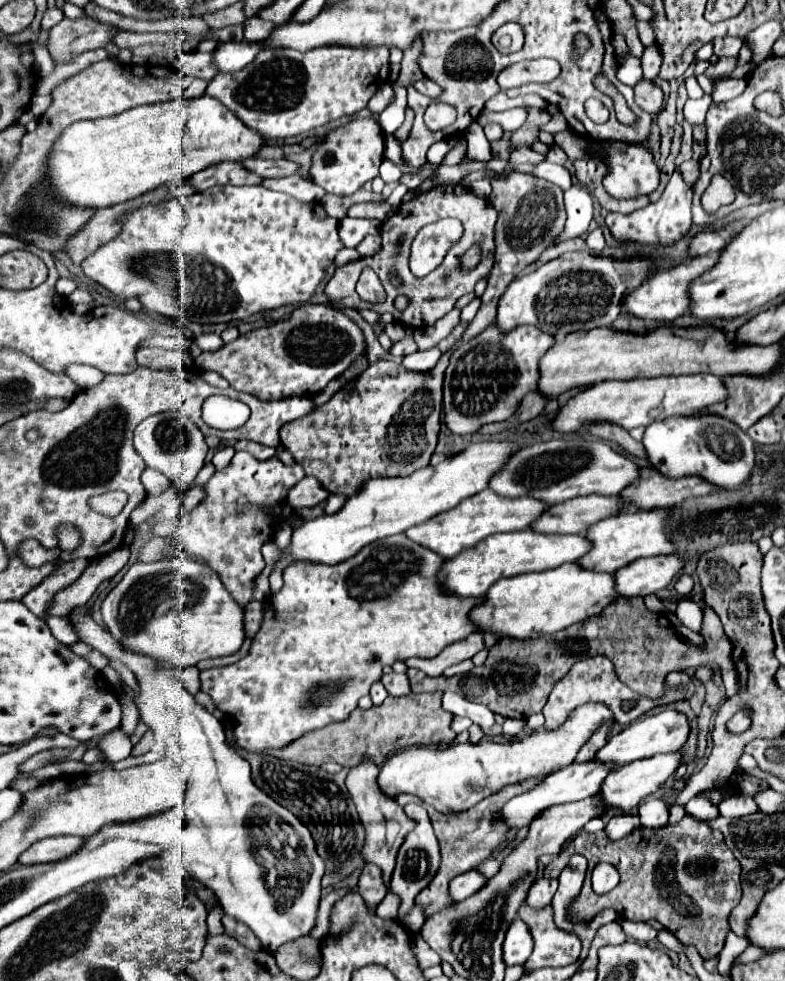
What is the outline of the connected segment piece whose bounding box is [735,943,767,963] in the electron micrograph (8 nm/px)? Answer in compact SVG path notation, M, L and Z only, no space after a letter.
M749 945L737 959L735 959L735 963L749 963L749 961L757 961L757 959L761 959L763 955L767 955L767 951L763 949L763 947L759 947L759 945Z

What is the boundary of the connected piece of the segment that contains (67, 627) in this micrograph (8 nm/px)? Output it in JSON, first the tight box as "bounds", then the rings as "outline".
{"bounds":[51,617,79,645],"outline":[[[51,617],[51,633],[65,645],[73,645],[79,641],[79,633],[71,625],[69,617]]]}

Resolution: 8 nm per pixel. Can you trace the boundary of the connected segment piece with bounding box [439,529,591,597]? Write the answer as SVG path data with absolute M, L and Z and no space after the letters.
M531 529L499 533L483 539L475 549L467 549L459 553L459 557L447 559L447 565L443 565L443 573L439 573L439 581L443 581L443 587L449 593L459 593L461 597L485 595L487 589L503 577L555 569L567 561L581 559L585 553L589 553L589 549L589 539L581 535L545 535Z

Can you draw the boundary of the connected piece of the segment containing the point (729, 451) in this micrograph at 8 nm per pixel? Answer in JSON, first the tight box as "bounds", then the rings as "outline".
{"bounds":[643,413,755,489],"outline":[[[705,413],[705,415],[675,415],[663,421],[655,421],[645,429],[643,447],[649,465],[667,473],[667,477],[685,477],[699,473],[703,479],[723,487],[733,489],[743,485],[753,471],[755,451],[749,451],[749,437],[729,419]]]}

